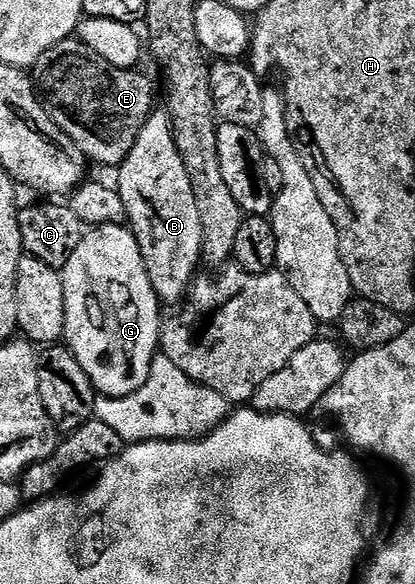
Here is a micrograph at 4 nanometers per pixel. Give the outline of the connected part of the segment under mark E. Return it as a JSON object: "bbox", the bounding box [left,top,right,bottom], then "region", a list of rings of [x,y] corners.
{"bbox":[33,38,157,166],"region":[[[78,38],[57,42],[33,65],[33,83],[49,118],[82,150],[92,165],[118,166],[133,150],[141,126],[157,104],[157,92],[139,70],[118,68],[93,54]]]}

